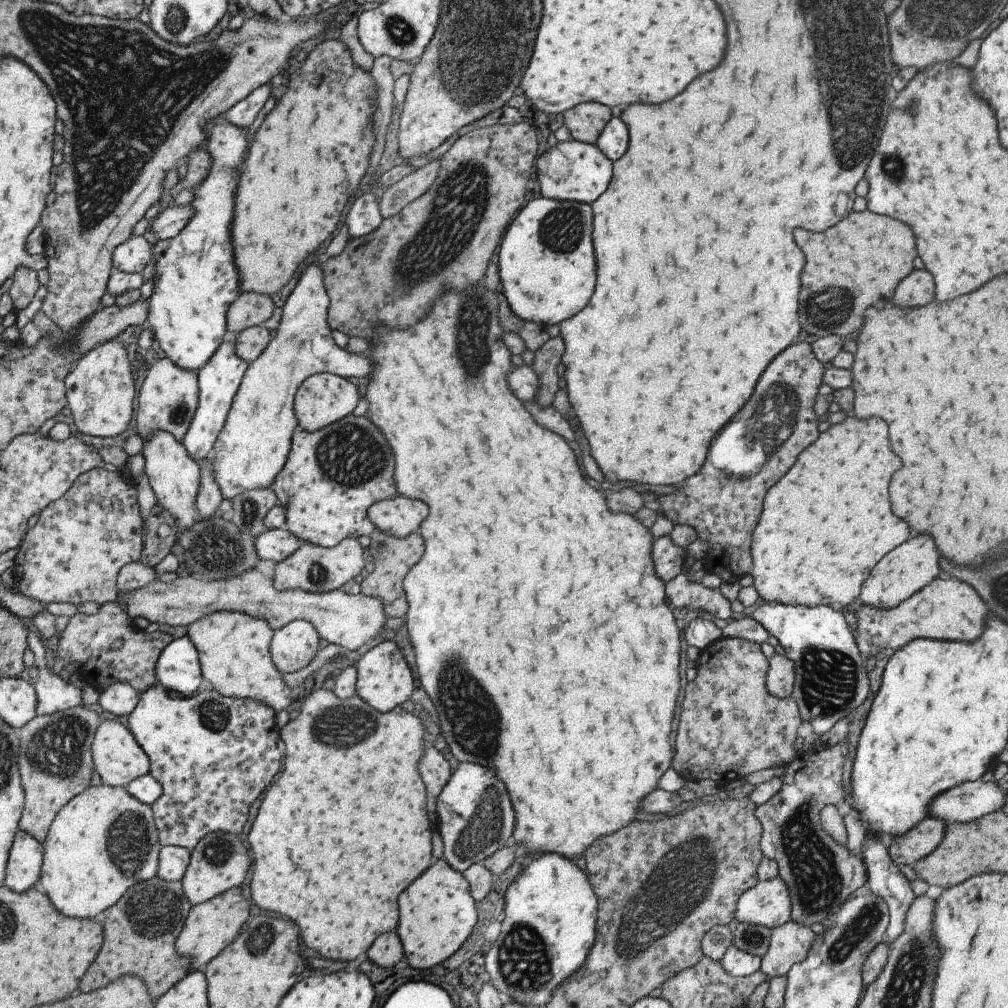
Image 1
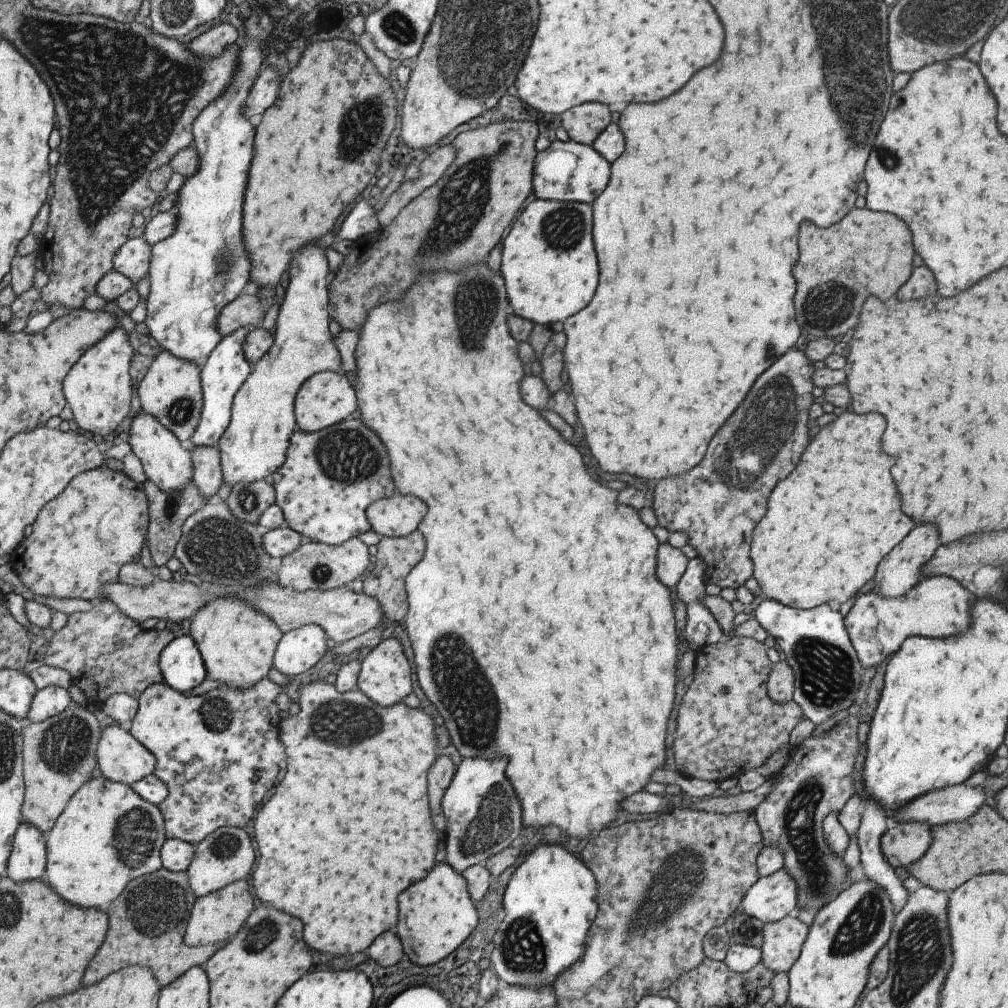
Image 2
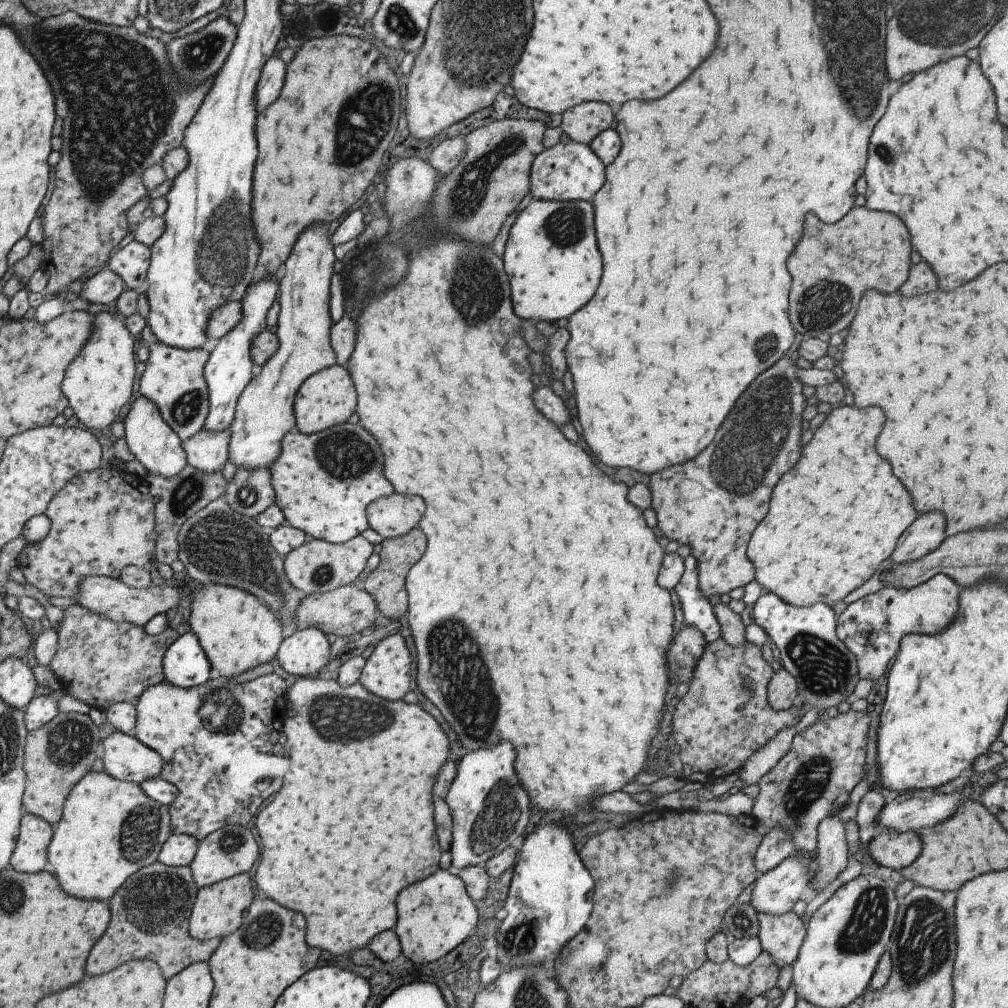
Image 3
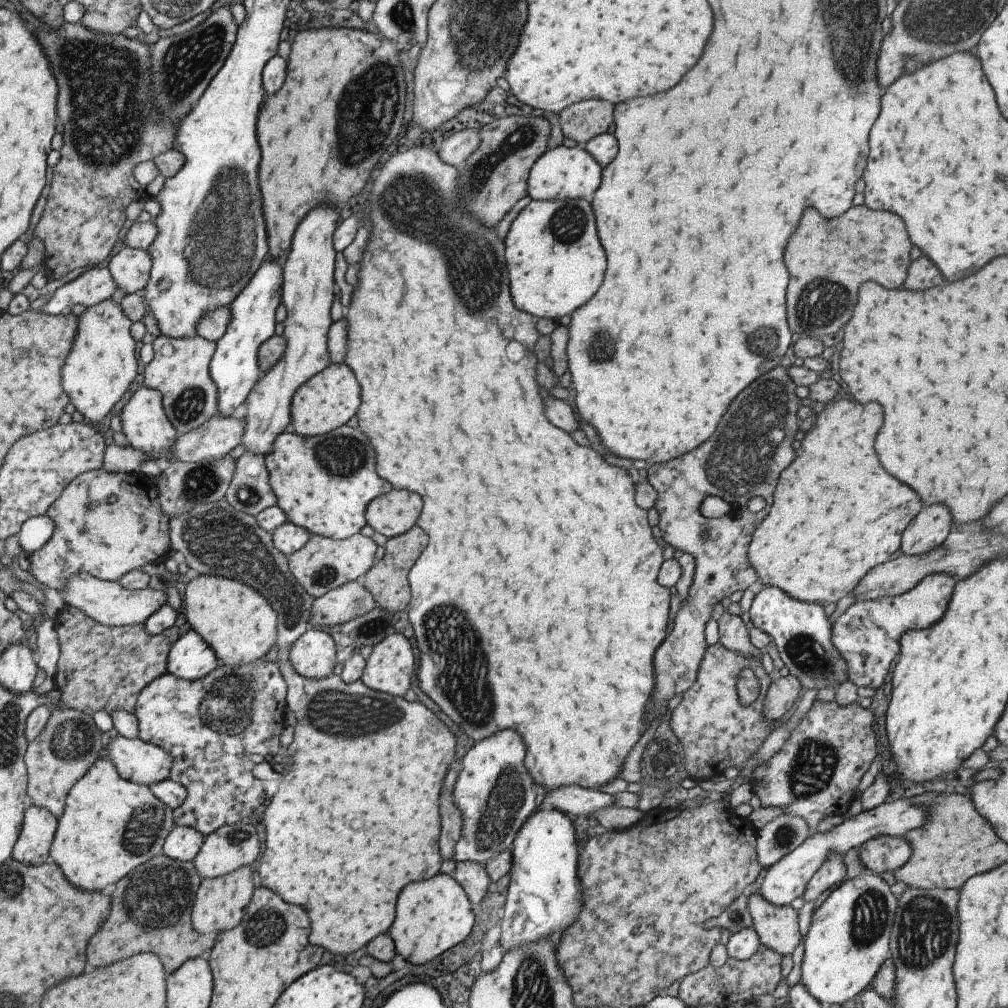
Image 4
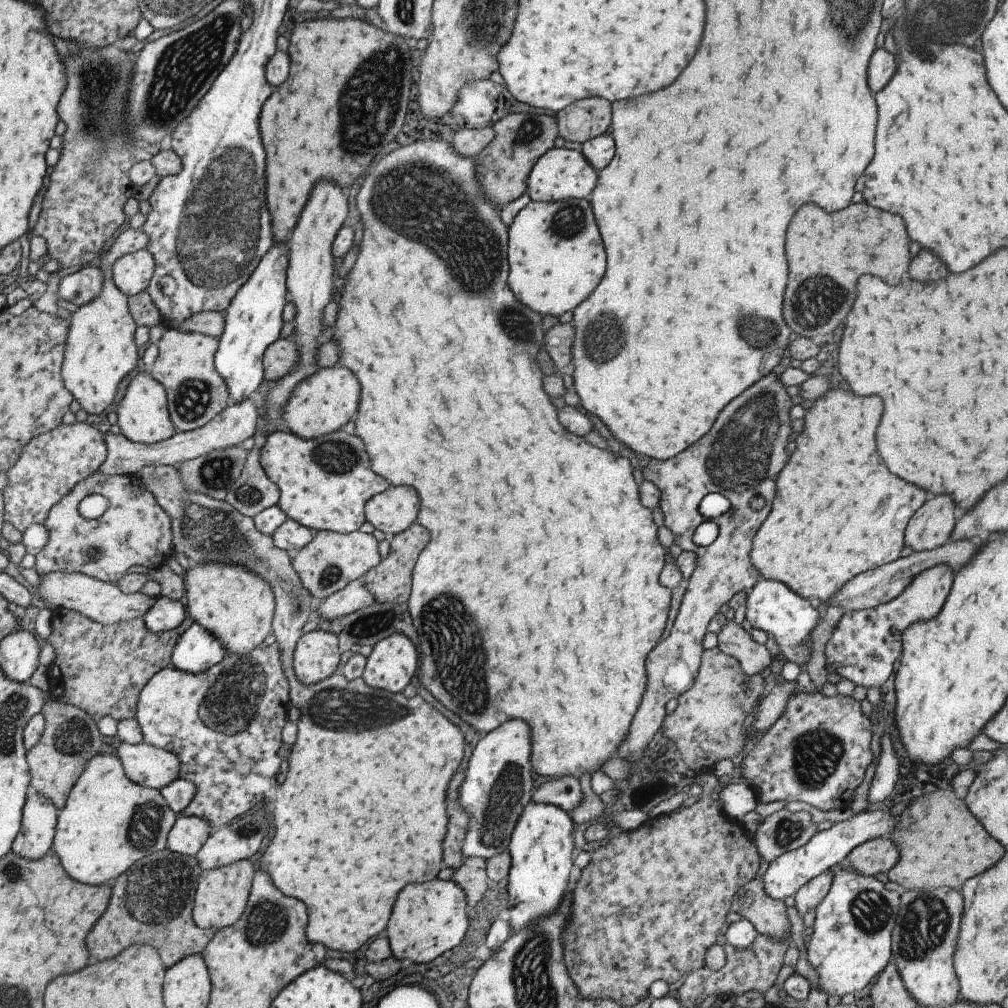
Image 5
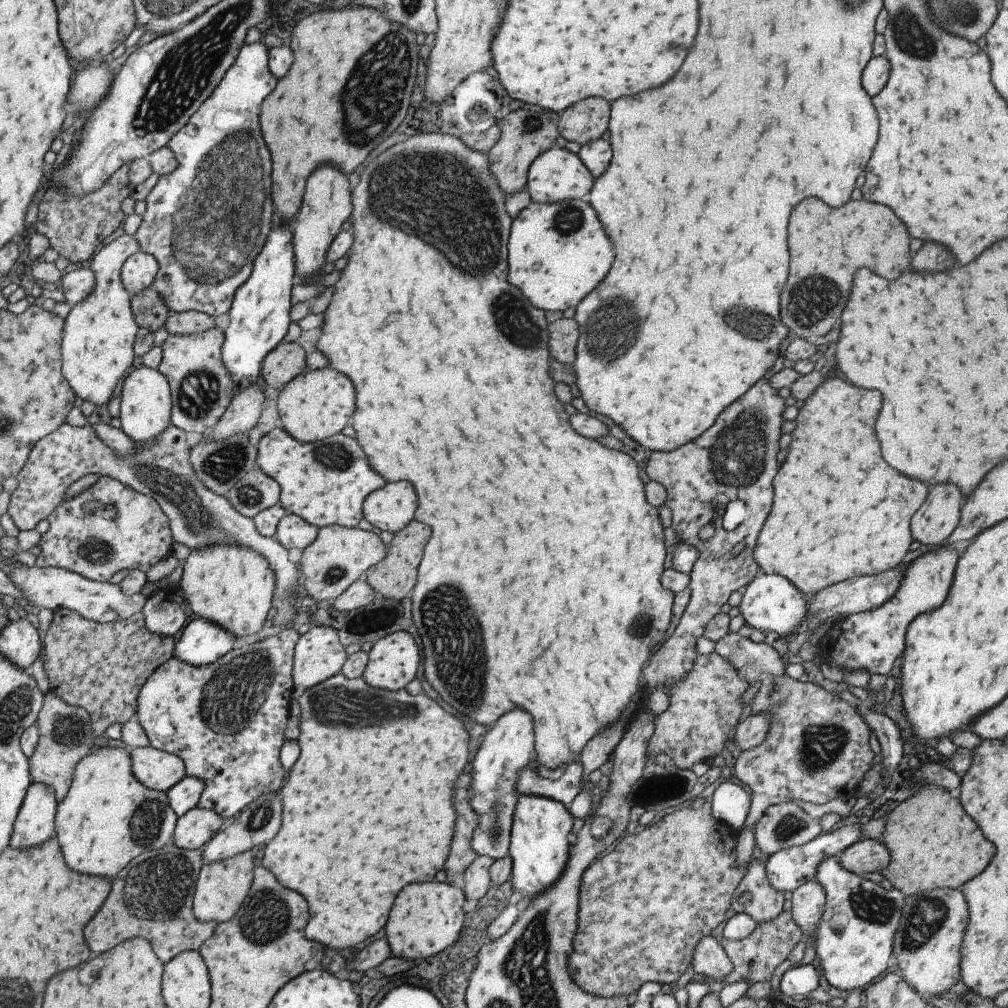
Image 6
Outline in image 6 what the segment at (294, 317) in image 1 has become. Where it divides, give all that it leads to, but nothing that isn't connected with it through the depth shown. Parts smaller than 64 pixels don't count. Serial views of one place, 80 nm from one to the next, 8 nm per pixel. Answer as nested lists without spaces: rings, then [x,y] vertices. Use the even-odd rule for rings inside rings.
[[[329,164],[317,166],[305,183],[301,204],[293,216],[289,226],[292,232],[292,247],[294,256],[295,283],[303,276],[317,272],[323,266],[325,253],[329,243],[341,230],[343,222],[349,218],[352,211],[349,183],[345,174]]]

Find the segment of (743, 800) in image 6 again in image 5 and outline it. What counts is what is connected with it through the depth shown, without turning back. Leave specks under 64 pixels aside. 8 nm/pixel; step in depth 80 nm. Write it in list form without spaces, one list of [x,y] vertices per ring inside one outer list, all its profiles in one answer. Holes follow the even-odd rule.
[[[726,782],[726,786],[717,796],[717,802],[719,802],[719,810],[725,816],[737,821],[740,821],[742,816],[751,812],[756,806],[753,790],[743,782],[733,782],[733,784]]]

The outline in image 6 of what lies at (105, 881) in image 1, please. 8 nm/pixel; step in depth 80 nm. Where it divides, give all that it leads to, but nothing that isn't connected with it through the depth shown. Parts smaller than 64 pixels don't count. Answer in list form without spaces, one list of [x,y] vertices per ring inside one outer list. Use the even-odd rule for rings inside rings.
[[[100,747],[86,754],[75,765],[65,796],[56,803],[54,834],[65,864],[79,874],[109,876],[112,880],[143,850],[156,851],[171,840],[177,817],[167,804],[167,799],[163,791],[148,789],[133,776],[127,748]]]

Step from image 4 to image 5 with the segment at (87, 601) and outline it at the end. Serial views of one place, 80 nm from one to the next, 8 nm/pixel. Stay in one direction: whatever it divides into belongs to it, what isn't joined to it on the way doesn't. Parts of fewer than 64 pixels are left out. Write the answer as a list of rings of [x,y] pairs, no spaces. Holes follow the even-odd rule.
[[[53,572],[52,575],[41,576],[39,584],[35,588],[37,589],[37,594],[39,594],[37,604],[40,606],[73,610],[100,625],[111,625],[129,622],[129,620],[135,620],[135,618],[143,618],[143,614],[154,603],[153,597],[145,596],[139,591],[123,593],[115,584],[99,581],[80,573]]]

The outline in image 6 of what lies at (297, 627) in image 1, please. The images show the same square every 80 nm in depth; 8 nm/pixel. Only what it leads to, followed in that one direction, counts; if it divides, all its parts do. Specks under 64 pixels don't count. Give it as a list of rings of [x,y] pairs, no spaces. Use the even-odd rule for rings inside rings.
[[[317,625],[301,629],[292,656],[292,698],[296,699],[308,688],[339,673],[346,658],[344,646],[339,642],[334,628]]]

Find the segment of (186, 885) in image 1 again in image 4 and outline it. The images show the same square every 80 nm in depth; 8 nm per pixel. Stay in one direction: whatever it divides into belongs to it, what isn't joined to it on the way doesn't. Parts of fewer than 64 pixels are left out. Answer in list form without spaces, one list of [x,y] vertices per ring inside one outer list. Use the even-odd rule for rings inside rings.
[[[244,820],[220,826],[215,832],[209,833],[203,838],[201,846],[192,860],[199,878],[221,876],[236,868],[251,864],[259,854],[259,840],[257,840],[254,829],[253,824]]]

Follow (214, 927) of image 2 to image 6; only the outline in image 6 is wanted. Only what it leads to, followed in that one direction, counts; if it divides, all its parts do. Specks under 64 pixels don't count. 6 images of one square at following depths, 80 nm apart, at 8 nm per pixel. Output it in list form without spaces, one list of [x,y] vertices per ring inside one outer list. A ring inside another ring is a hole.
[[[243,851],[238,855],[208,863],[202,863],[194,895],[192,896],[192,913],[200,922],[215,921],[222,923],[229,920],[233,913],[241,906],[242,900],[248,893],[252,870],[256,861],[251,851]]]

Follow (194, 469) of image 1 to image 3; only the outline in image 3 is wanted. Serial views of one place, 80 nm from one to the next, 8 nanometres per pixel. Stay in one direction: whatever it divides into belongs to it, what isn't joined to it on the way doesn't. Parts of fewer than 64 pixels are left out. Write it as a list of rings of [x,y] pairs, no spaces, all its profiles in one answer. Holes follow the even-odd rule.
[[[143,395],[135,398],[129,406],[127,414],[122,421],[124,439],[131,454],[151,473],[171,479],[186,464],[185,453],[180,445],[179,437],[165,424],[157,407]]]

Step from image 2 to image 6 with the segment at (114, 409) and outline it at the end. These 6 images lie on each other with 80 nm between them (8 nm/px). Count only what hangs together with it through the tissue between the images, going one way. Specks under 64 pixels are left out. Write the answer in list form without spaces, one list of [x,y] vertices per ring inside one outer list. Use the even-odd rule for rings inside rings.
[[[120,235],[91,258],[89,269],[94,276],[94,285],[89,295],[70,306],[62,326],[60,355],[61,374],[83,401],[99,406],[111,399],[115,384],[125,376],[135,358],[132,347],[138,331],[130,311],[130,297],[120,281],[121,265],[130,254],[138,251],[132,236]]]

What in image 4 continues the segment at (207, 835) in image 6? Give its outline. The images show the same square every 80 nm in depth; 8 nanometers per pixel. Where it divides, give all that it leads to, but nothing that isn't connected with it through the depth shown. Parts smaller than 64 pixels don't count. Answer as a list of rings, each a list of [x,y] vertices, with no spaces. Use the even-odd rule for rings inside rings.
[[[175,825],[166,834],[161,853],[173,860],[192,861],[203,838],[204,836],[194,828]]]

